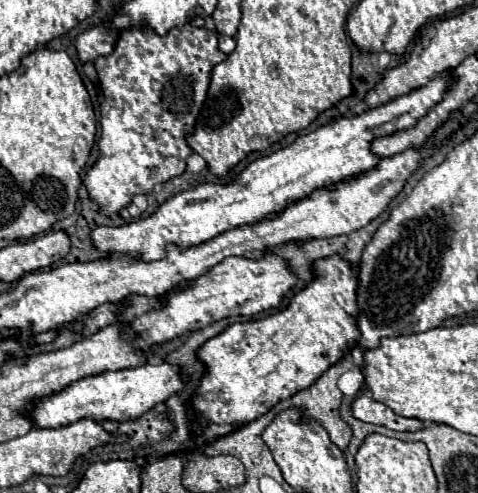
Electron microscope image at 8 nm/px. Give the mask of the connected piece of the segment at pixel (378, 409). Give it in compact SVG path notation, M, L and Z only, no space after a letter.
M361 391L355 397L355 401L351 405L351 411L353 411L353 417L359 419L359 421L373 423L373 425L383 425L383 427L393 429L393 431L417 431L417 429L423 427L423 421L399 417L389 407L385 407L383 403L373 401L367 391Z

